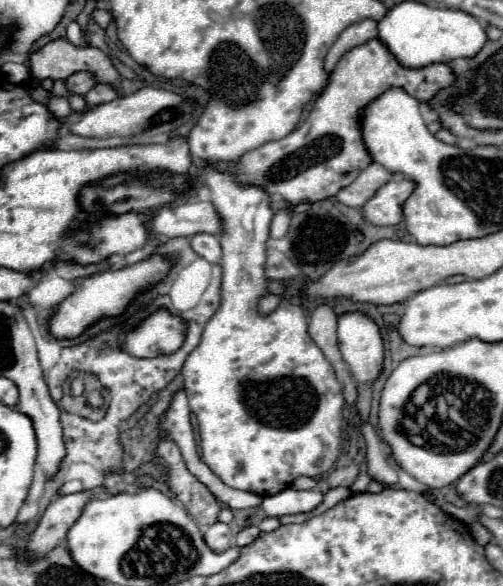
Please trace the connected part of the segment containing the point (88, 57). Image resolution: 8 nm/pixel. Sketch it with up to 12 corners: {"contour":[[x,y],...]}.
{"contour":[[54,39],[30,55],[36,81],[92,71],[116,85],[116,67],[92,45]]}

